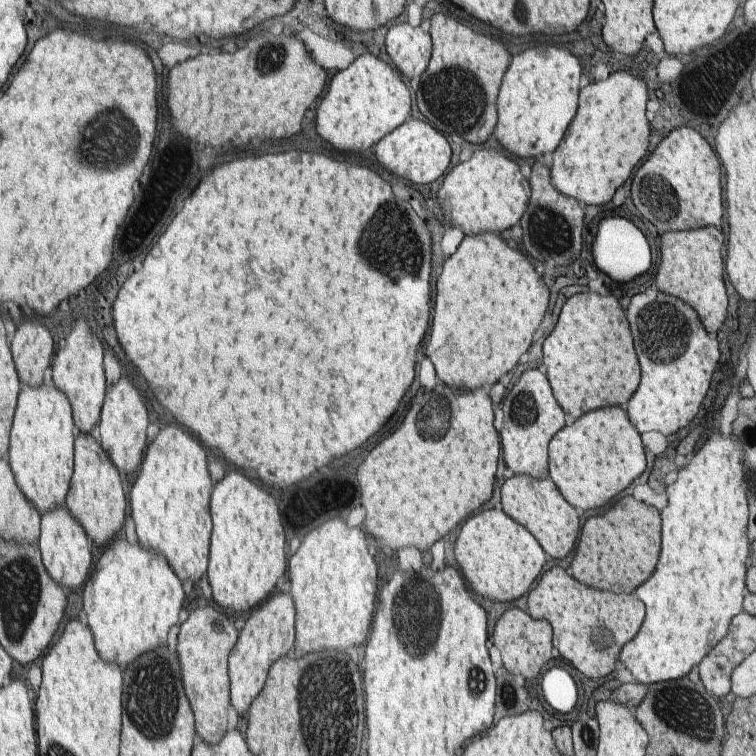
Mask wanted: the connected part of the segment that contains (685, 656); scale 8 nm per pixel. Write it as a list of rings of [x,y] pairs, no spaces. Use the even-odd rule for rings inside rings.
[[[717,428],[709,436],[702,448],[693,454],[690,462],[678,471],[678,476],[673,484],[667,486],[667,504],[662,509],[661,522],[661,540],[662,540],[662,560],[658,562],[658,574],[646,582],[646,586],[640,586],[635,590],[636,596],[646,602],[646,624],[641,626],[640,632],[628,644],[624,646],[621,652],[620,662],[630,670],[630,674],[640,682],[640,684],[651,685],[658,682],[668,682],[678,680],[688,675],[688,672],[700,664],[700,660],[706,657],[715,646],[720,643],[727,635],[730,622],[742,612],[742,598],[745,598],[744,574],[746,574],[746,560],[750,554],[749,540],[749,483],[746,482],[746,468],[744,463],[744,450],[742,442],[736,438],[736,434],[724,435]]]

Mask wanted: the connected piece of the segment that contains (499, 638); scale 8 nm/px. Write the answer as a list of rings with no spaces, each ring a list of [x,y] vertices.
[[[510,608],[496,622],[491,642],[497,651],[498,662],[508,672],[532,680],[538,677],[541,667],[553,658],[553,637],[553,627],[547,620],[535,619],[520,608]]]

